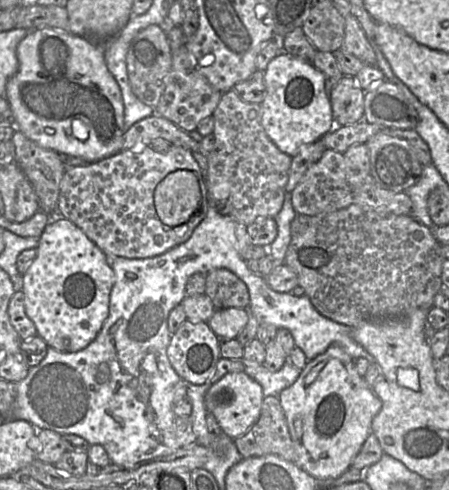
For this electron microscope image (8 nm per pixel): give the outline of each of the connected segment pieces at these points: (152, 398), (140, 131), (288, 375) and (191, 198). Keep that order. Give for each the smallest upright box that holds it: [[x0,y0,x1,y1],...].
[[12,199,376,469],[123,115,200,150],[244,361,301,397],[154,170,202,227]]

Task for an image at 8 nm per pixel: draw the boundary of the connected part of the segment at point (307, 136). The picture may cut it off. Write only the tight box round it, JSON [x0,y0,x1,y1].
[261,53,336,158]

